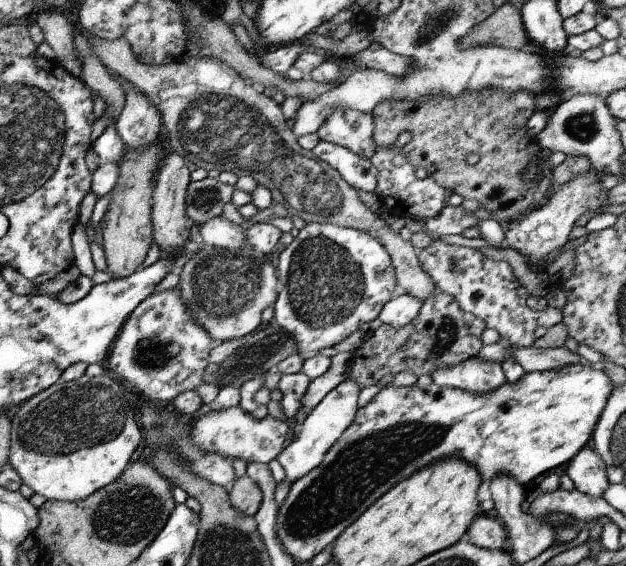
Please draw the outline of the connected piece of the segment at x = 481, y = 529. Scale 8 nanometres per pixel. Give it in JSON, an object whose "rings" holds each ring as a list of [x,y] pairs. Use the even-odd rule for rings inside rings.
{"rings":[[[494,514],[477,515],[477,518],[471,522],[467,534],[470,542],[477,547],[487,550],[507,549],[507,532],[501,522],[496,520]]]}

